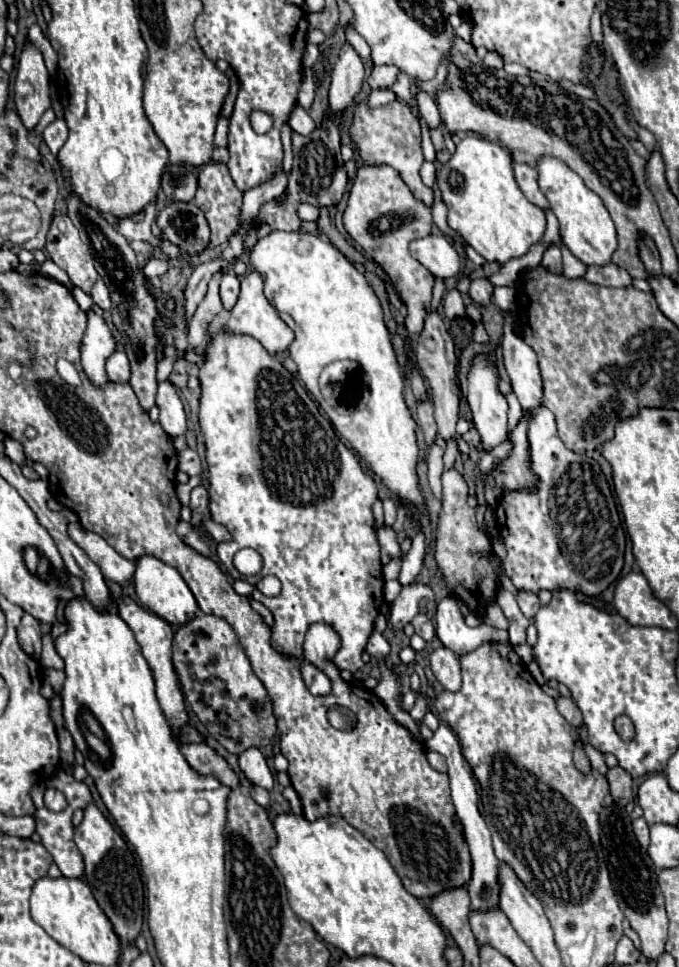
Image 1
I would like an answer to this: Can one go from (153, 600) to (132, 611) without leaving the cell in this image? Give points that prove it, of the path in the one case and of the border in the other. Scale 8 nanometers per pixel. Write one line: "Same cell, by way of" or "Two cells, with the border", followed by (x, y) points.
Two cells, with the border (141, 604), (147, 611), (153, 612), (162, 620), (174, 626), (174, 628)

